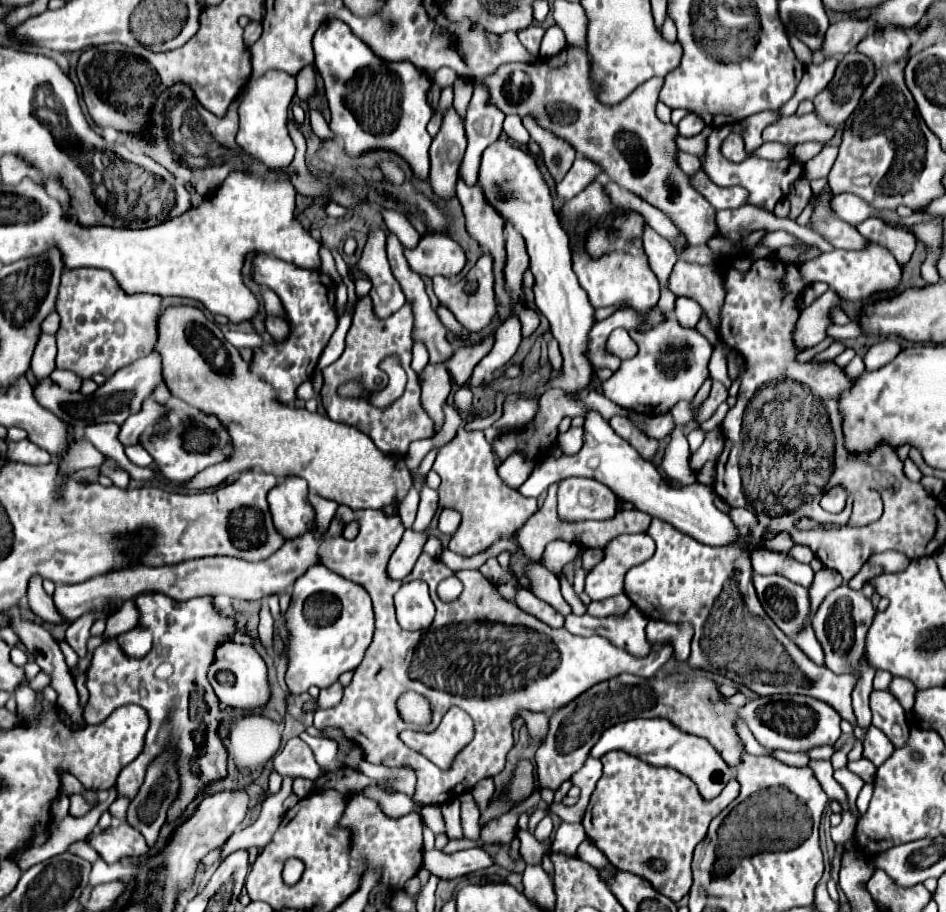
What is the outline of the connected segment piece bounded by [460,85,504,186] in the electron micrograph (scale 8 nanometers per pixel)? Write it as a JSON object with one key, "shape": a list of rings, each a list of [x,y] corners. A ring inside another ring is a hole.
{"shape":[[[480,85],[474,87],[474,95],[468,105],[468,115],[464,121],[466,127],[466,137],[468,137],[468,149],[464,155],[464,161],[460,165],[460,175],[464,177],[467,185],[476,184],[478,177],[478,167],[480,167],[480,153],[500,137],[502,133],[502,121],[504,113],[496,109],[488,101],[488,93],[480,89]]]}

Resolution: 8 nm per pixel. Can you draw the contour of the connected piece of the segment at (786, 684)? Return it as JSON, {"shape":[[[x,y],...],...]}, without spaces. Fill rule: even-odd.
{"shape":[[[652,519],[648,533],[656,543],[656,553],[626,573],[624,591],[646,619],[662,619],[668,623],[686,621],[694,627],[692,653],[688,659],[692,669],[704,669],[720,675],[724,673],[728,679],[746,685],[756,695],[800,693],[816,697],[832,705],[840,717],[852,723],[854,735],[858,739],[864,737],[864,757],[876,767],[880,767],[894,753],[888,737],[884,737],[880,729],[870,727],[868,733],[860,733],[850,701],[856,677],[836,675],[830,669],[812,663],[766,615],[756,593],[752,591],[754,571],[748,549],[742,543],[710,547],[680,533],[674,525],[668,525],[662,519]],[[730,567],[736,567],[734,573],[742,573],[744,577],[724,585],[722,577],[730,573]]]}

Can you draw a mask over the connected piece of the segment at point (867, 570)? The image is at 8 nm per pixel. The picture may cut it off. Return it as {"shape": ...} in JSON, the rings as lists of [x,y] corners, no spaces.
{"shape":[[[884,551],[884,553],[874,554],[858,571],[858,575],[852,577],[850,587],[852,589],[862,589],[866,585],[866,581],[881,573],[898,573],[902,569],[906,569],[910,563],[910,559],[906,559],[902,553],[898,551]]]}

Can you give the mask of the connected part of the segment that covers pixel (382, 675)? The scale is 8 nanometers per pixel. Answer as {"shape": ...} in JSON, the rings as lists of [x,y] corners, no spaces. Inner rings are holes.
{"shape":[[[338,505],[334,517],[344,527],[356,521],[360,531],[352,541],[328,537],[322,545],[320,563],[340,577],[366,587],[374,603],[376,631],[364,661],[354,671],[352,683],[344,689],[340,705],[332,709],[318,709],[314,713],[314,727],[320,731],[328,727],[340,729],[346,739],[362,747],[368,763],[380,765],[384,761],[392,761],[414,769],[418,777],[416,791],[412,795],[414,803],[442,805],[454,795],[454,787],[462,785],[462,793],[466,793],[486,775],[498,775],[504,769],[508,751],[514,747],[512,723],[522,709],[558,711],[592,685],[618,677],[620,673],[650,679],[672,657],[672,647],[666,643],[652,643],[652,653],[646,659],[636,659],[624,649],[614,647],[604,637],[578,637],[566,629],[552,629],[500,597],[495,586],[480,571],[458,571],[456,575],[464,583],[464,591],[458,601],[442,603],[436,595],[436,587],[442,579],[450,577],[452,571],[438,557],[430,559],[422,553],[408,577],[388,577],[386,565],[394,545],[402,539],[404,529],[398,515],[388,517],[382,509],[352,511],[350,507]],[[412,579],[428,583],[430,597],[436,605],[434,623],[426,631],[404,631],[396,621],[394,593],[402,583]],[[477,594],[480,594],[480,601],[477,601]],[[448,633],[456,633],[462,639],[448,641]],[[406,691],[420,693],[432,703],[432,723],[428,723],[427,728],[406,723],[400,717],[396,701]],[[452,701],[472,717],[476,733],[474,739],[456,755],[452,767],[444,771],[424,755],[406,747],[398,735],[404,729],[432,732],[452,707]]]}

